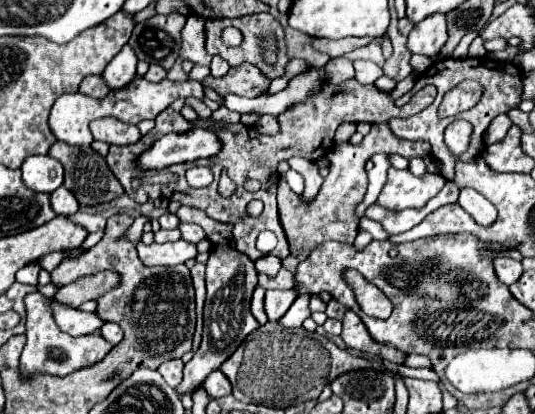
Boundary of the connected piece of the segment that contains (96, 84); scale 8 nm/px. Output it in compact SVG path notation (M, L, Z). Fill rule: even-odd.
M87 77L81 87L79 87L79 93L83 95L89 95L89 97L95 97L95 99L105 99L107 93L109 93L109 87L105 85L105 81L101 77Z

